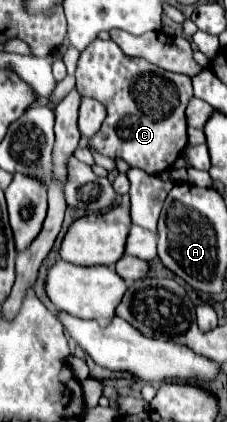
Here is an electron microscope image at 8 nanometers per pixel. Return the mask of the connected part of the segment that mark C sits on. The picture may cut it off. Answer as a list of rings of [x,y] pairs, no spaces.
[[[99,38],[81,52],[75,76],[79,94],[95,98],[107,108],[105,124],[89,140],[91,146],[103,156],[119,156],[153,176],[175,164],[187,146],[185,108],[193,98],[189,76],[161,70],[143,58],[129,58],[113,40]]]

